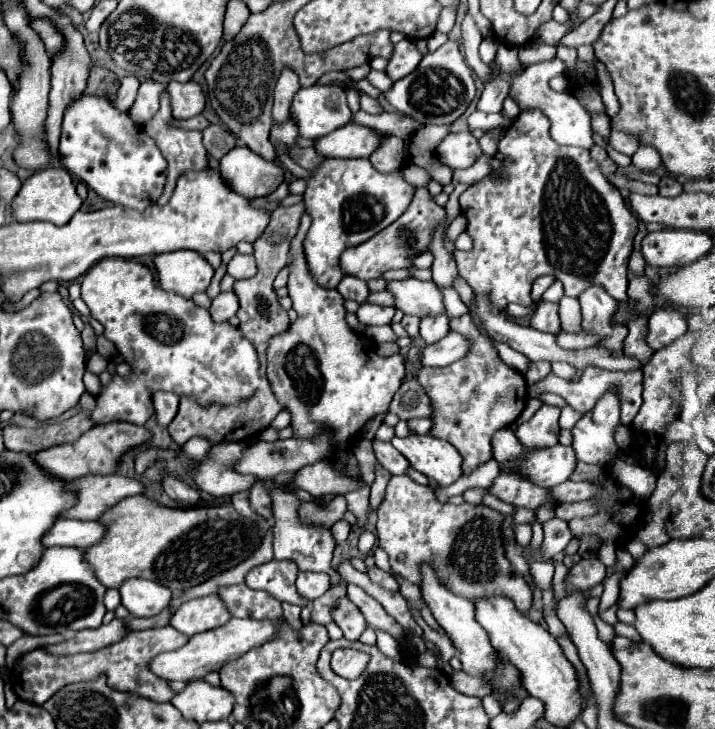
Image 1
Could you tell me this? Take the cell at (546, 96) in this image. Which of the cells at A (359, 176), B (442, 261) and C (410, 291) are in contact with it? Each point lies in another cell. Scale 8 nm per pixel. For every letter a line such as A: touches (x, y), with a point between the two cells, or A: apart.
A: apart
B: apart
C: apart

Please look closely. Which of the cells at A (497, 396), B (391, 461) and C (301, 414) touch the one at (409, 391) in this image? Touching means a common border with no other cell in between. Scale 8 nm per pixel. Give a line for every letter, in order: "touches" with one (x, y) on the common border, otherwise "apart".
A: touches (427, 395)
B: apart
C: touches (394, 393)

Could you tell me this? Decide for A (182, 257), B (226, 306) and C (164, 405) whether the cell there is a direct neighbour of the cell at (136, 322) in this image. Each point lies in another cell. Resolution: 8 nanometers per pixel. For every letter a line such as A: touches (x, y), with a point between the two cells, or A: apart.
A: touches (169, 290)
B: touches (214, 319)
C: touches (167, 391)

